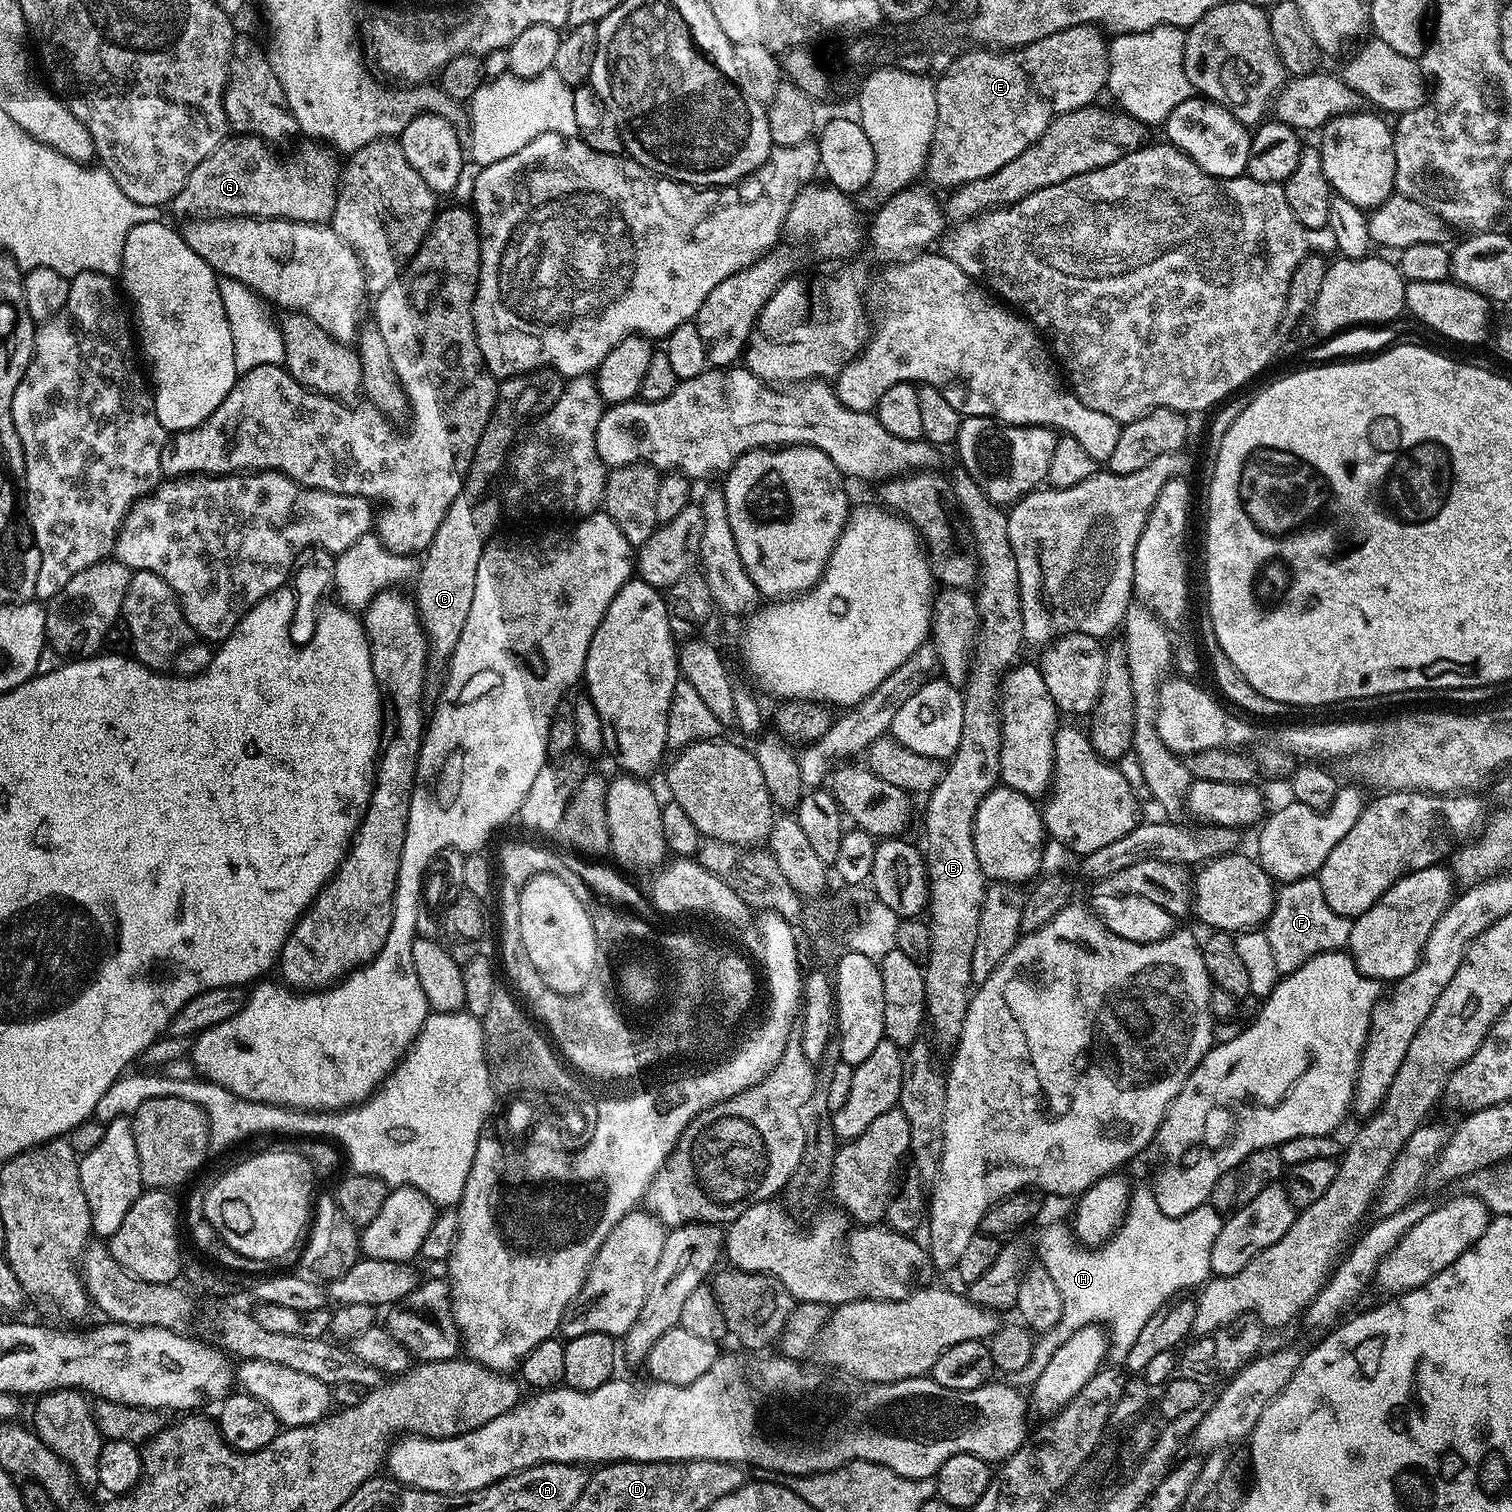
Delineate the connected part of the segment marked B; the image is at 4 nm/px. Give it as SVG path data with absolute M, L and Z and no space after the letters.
M959 474L960 476L951 477L950 483L952 492L956 495L956 502L959 511L968 519L968 528L972 531L972 540L976 543L974 547L975 555L978 557L979 572L978 572L978 591L975 593L976 605L980 611L980 635L976 639L976 646L974 649L974 659L972 666L968 671L968 683L962 689L964 697L964 705L962 706L962 738L958 738L958 746L956 747L956 755L951 757L944 770L944 777L942 782L938 782L938 786L934 791L927 793L926 800L928 805L924 808L924 838L928 841L928 848L926 847L926 863L928 865L928 891L930 893L930 913L932 912L932 920L930 919L930 927L932 930L932 948L928 952L928 958L923 965L924 981L926 982L926 1020L930 1025L932 1024L932 1032L941 1040L942 1043L948 1046L955 1045L962 1034L962 1026L966 1022L966 1010L968 1009L968 1001L970 999L970 989L973 987L971 980L971 966L970 958L974 958L974 942L978 938L978 918L982 914L982 902L984 901L984 893L986 891L986 877L982 866L978 862L978 854L974 846L974 822L978 814L978 806L982 802L982 798L986 798L986 794L991 792L993 788L1001 783L1000 779L1000 747L1002 746L1002 726L1000 725L1000 718L1002 715L1002 678L1007 676L1017 664L1021 663L1022 656L1020 651L1026 648L1026 641L1024 638L1024 623L1022 622L1022 610L1020 609L1020 583L1018 582L1018 562L1014 558L1014 550L1010 546L1010 530L1008 529L1008 512L1005 511L1001 505L996 504L991 498L982 490L982 486L978 486L978 482L974 482L974 478L970 478L967 474Z

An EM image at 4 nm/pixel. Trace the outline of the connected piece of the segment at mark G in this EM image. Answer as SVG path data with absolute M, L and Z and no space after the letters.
M229 135L210 155L202 158L198 166L194 166L190 178L186 178L182 190L172 199L171 211L188 218L196 218L204 213L233 218L251 216L269 220L293 220L299 224L322 224L331 221L336 205L336 189L340 187L342 175L342 160L339 160L341 157L324 142L304 143L308 144L302 145L297 152L292 152L289 156L275 156L268 149L271 148L269 141L259 136Z

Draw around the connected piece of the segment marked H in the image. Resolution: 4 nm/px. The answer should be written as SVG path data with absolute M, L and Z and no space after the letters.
M1144 1186L1131 1189L1128 1212L1120 1220L1115 1231L1099 1246L1082 1246L1069 1225L1068 1228L1064 1224L1046 1225L1036 1240L1036 1252L1040 1255L1037 1256L1038 1262L1048 1271L1050 1278L1054 1278L1054 1286L1062 1298L1062 1314L1060 1321L1035 1341L1032 1357L1026 1362L1026 1366L1017 1372L1007 1373L1007 1383L1018 1389L1035 1384L1038 1374L1046 1370L1046 1362L1050 1362L1054 1350L1058 1350L1058 1346L1062 1346L1062 1342L1066 1342L1066 1338L1070 1338L1070 1334L1074 1334L1079 1328L1092 1325L1103 1326L1106 1329L1107 1355L1111 1359L1116 1359L1113 1360L1116 1362L1127 1361L1130 1346L1134 1346L1142 1326L1150 1322L1150 1314L1154 1314L1154 1310L1158 1310L1177 1294L1183 1293L1180 1292L1183 1288L1199 1289L1212 1276L1210 1250L1214 1246L1214 1238L1218 1238L1221 1223L1221 1213L1209 1203L1190 1210L1190 1214L1162 1214L1162 1210L1158 1210L1158 1202L1151 1187Z

